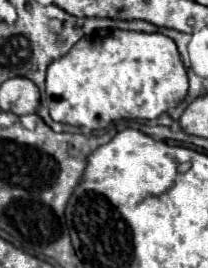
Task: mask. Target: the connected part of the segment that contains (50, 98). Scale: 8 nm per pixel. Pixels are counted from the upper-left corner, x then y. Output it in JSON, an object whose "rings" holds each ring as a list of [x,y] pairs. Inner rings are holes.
{"rings":[[[101,29],[83,37],[61,59],[53,61],[47,69],[47,105],[53,121],[85,127],[89,131],[103,129],[119,119],[157,119],[169,107],[181,103],[187,95],[187,71],[181,63],[173,39],[161,33],[135,33],[121,29]]]}

